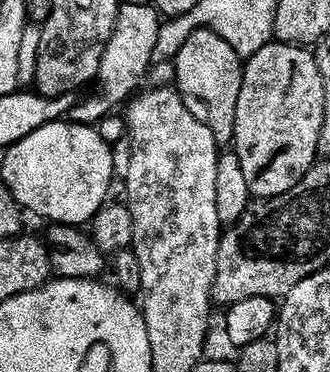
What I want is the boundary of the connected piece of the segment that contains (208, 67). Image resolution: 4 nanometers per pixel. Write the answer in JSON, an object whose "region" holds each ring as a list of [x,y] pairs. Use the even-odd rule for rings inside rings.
{"region":[[[197,30],[177,54],[175,65],[177,65],[176,89],[180,90],[186,99],[205,105],[205,110],[209,113],[207,121],[218,143],[232,143],[239,94],[245,79],[243,60],[235,52],[235,48],[231,48],[231,44],[227,44],[227,40],[223,40],[223,36],[219,36],[213,30]]]}

